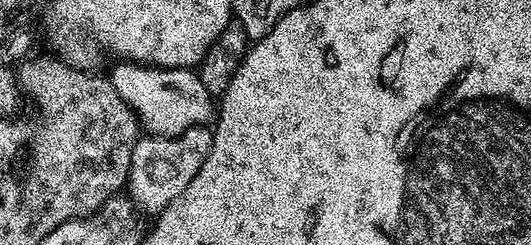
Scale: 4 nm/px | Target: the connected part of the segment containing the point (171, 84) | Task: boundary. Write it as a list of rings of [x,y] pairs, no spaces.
[[[128,60],[116,64],[118,66],[111,73],[115,92],[123,96],[125,103],[137,114],[137,121],[150,135],[174,138],[187,132],[187,128],[206,125],[214,117],[214,95],[203,88],[203,80],[196,69],[143,66]]]

